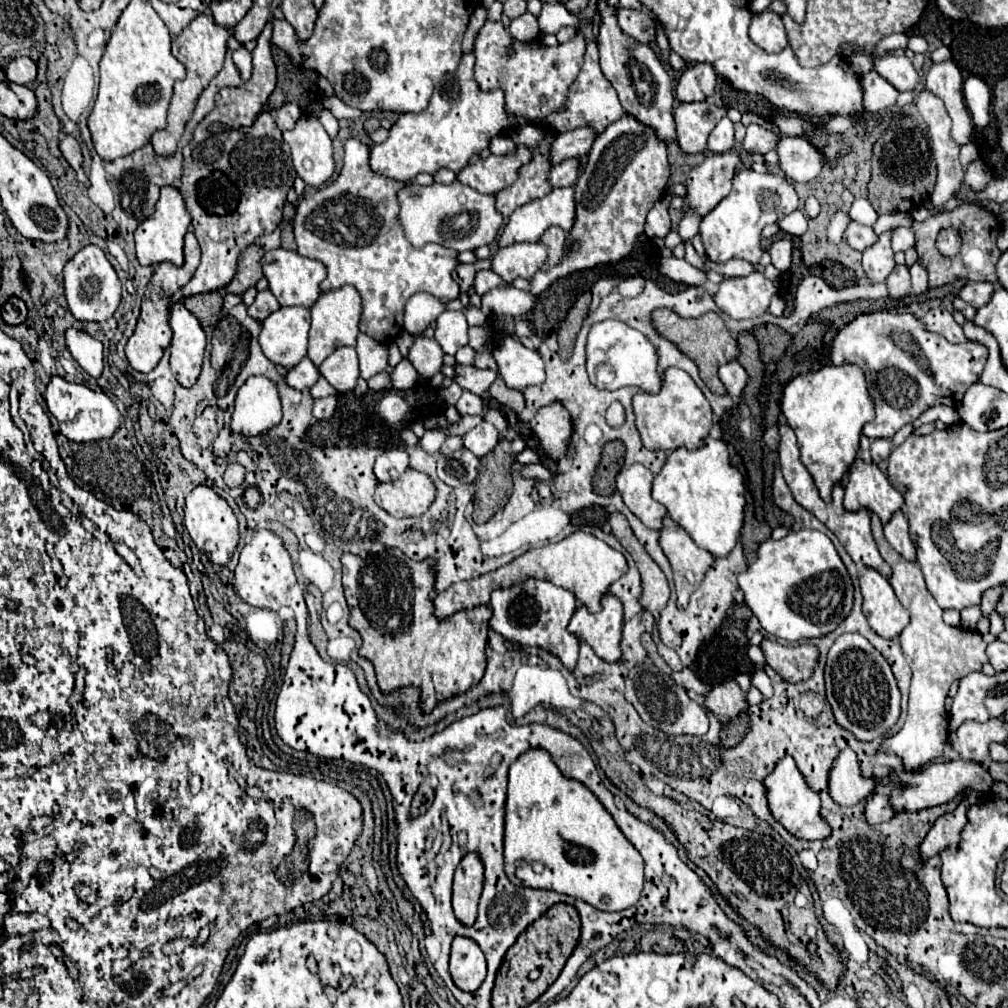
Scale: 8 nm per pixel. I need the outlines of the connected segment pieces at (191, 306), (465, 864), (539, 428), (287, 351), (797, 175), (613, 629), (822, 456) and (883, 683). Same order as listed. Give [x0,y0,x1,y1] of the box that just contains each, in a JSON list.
[[183,292,223,328],[453,854,483,926],[529,402,573,462],[259,306,309,368],[777,136,825,182],[567,596,623,662],[781,364,875,502],[825,634,901,742]]

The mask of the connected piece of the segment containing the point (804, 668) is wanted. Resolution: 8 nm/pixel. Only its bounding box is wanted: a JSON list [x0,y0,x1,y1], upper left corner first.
[761,640,819,682]

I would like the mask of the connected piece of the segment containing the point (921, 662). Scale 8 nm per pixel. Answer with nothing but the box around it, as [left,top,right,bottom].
[869,512,987,770]

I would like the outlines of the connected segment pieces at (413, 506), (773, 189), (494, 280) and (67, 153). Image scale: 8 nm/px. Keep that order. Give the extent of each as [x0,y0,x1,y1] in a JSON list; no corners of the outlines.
[[375,468,435,518],[699,170,799,264],[473,270,505,294],[59,134,83,168]]

